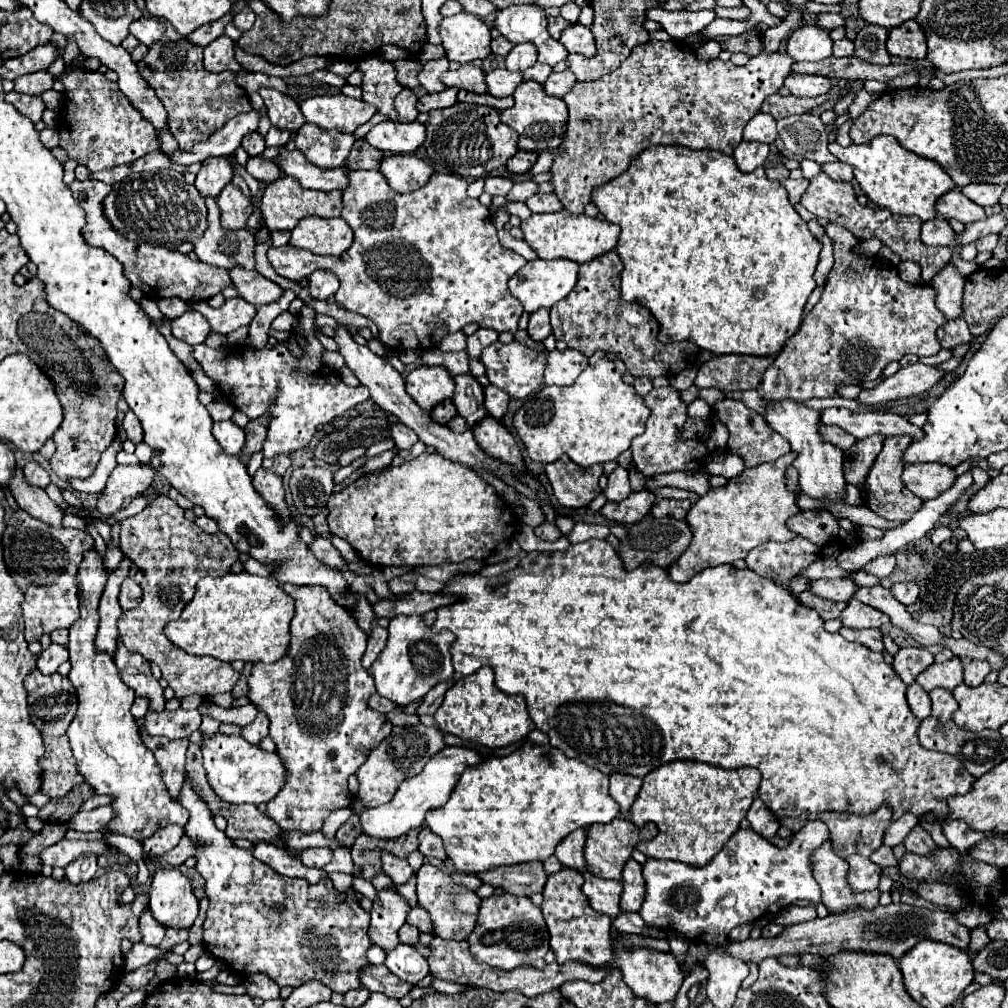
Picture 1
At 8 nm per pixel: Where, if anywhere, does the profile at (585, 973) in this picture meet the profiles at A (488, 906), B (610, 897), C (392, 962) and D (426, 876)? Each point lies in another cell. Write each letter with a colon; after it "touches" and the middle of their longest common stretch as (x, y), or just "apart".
A: touches (492, 965)
B: apart
C: touches (428, 965)
D: touches (449, 938)

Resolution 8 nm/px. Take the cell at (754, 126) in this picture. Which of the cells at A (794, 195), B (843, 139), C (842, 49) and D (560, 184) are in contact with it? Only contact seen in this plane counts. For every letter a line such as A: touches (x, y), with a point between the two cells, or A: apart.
A: apart
B: apart
C: apart
D: touches (745, 125)

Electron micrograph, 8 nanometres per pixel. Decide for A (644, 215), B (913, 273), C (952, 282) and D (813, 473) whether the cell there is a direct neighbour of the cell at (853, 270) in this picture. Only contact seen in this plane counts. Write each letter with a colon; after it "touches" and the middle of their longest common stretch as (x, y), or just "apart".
A: touches (791, 336)
B: touches (905, 280)
C: touches (936, 303)
D: touches (786, 398)

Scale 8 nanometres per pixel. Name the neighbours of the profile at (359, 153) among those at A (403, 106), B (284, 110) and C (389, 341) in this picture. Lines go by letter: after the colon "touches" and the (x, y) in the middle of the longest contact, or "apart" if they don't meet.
A: apart
B: apart
C: touches (362, 169)

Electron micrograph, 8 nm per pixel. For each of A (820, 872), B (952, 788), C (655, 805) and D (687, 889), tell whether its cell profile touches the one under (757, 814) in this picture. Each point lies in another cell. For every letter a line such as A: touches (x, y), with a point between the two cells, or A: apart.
A: apart
B: touches (768, 808)
C: touches (750, 805)
D: touches (759, 834)

